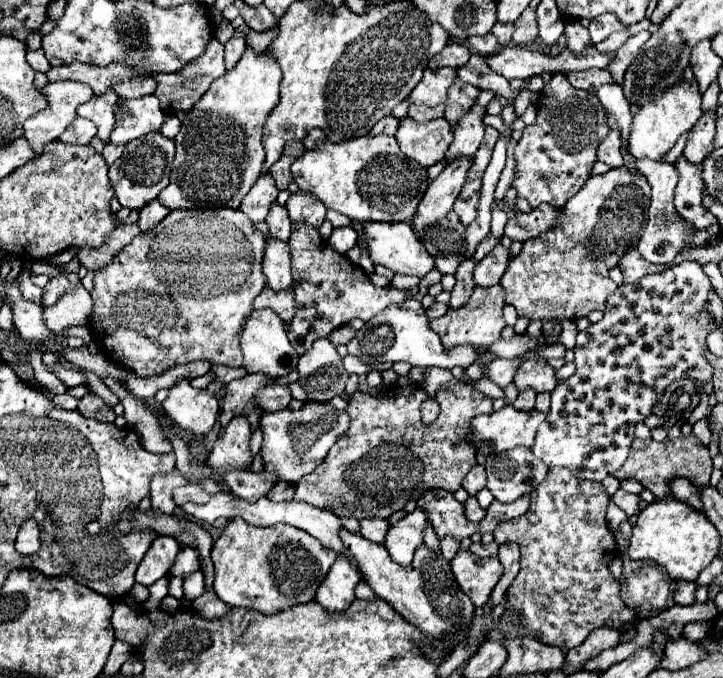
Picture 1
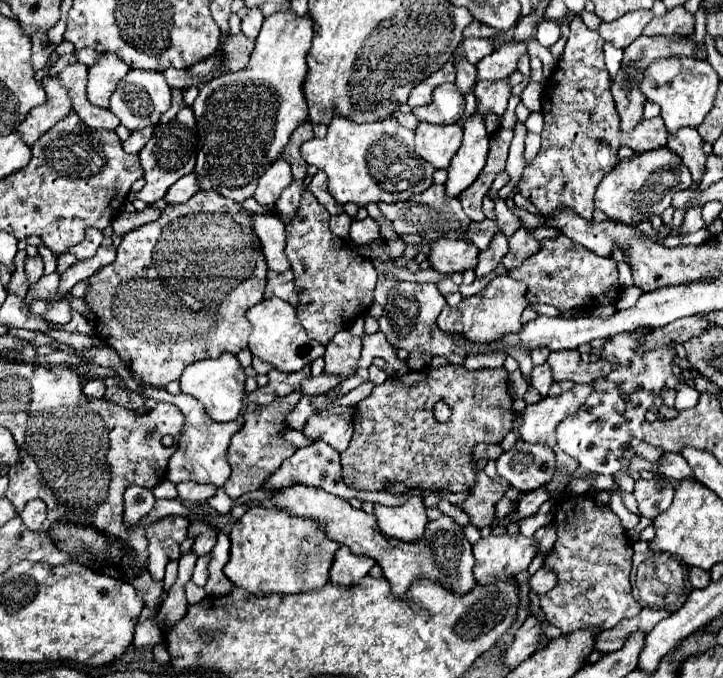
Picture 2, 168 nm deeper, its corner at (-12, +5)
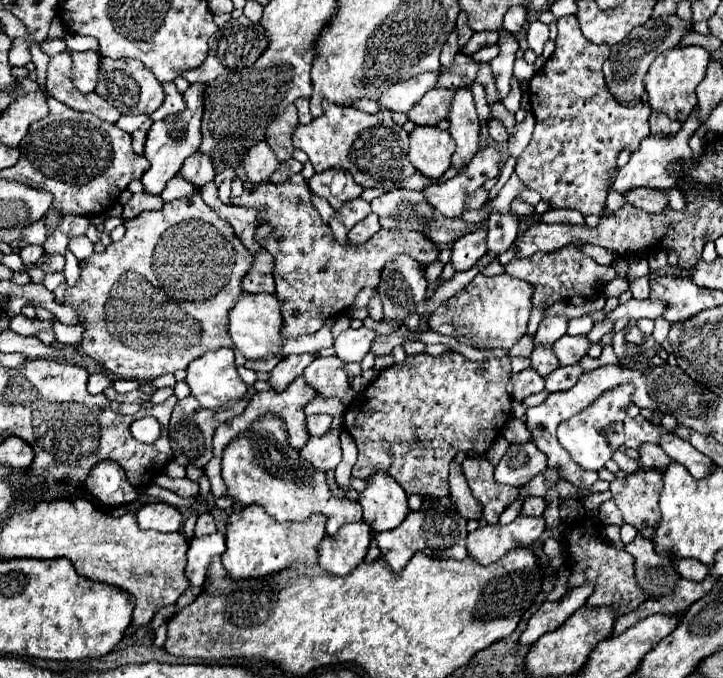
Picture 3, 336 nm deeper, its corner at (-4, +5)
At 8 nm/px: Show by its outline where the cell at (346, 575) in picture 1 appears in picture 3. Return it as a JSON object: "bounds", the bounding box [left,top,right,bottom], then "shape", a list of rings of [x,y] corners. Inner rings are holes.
{"bounds":[318,522,370,576],"shape":[[[366,522],[344,524],[336,538],[324,538],[320,542],[318,564],[334,576],[346,576],[364,562],[370,546],[370,526]]]}

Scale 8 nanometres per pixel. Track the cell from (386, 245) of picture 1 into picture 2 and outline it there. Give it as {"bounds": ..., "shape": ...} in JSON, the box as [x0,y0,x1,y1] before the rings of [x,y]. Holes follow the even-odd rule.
{"bounds":[430,238,480,274],"shape":[[[440,238],[432,244],[430,264],[434,270],[442,274],[450,272],[466,272],[476,268],[480,250],[474,244],[466,244],[466,240],[448,240]]]}

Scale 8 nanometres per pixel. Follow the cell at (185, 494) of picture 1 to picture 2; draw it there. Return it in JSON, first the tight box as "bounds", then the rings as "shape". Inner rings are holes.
{"bounds":[176,482,216,504],"shape":[[[180,482],[176,484],[178,498],[190,504],[204,504],[210,496],[216,494],[216,486],[212,484],[192,484],[192,482]]]}

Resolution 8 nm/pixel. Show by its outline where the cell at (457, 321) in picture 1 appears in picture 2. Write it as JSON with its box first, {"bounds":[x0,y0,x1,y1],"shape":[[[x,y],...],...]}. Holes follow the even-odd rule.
{"bounds":[436,276,528,344],"shape":[[[498,276],[478,294],[462,298],[456,308],[444,306],[436,324],[444,332],[460,332],[472,342],[488,342],[488,344],[496,342],[496,340],[504,338],[506,334],[516,334],[522,330],[520,316],[528,308],[526,292],[528,292],[528,286],[524,282],[516,282],[510,276]]]}

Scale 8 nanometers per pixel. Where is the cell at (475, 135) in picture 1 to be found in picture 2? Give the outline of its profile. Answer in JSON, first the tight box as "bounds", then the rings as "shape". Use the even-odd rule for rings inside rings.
{"bounds":[476,78,512,116],"shape":[[[508,78],[496,80],[496,82],[476,82],[476,98],[478,98],[478,112],[486,116],[488,112],[494,112],[498,116],[504,114],[508,106],[508,98],[512,96],[512,86]]]}

